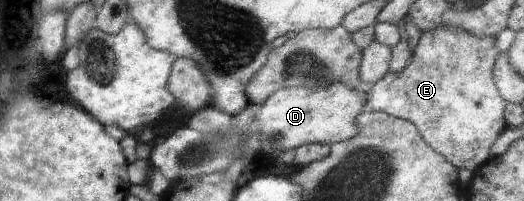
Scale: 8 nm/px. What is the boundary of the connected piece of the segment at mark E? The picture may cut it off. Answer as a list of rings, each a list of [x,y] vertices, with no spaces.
[[[438,25],[436,29],[422,31],[410,62],[402,71],[388,72],[371,86],[360,84],[360,89],[367,92],[366,110],[384,111],[414,123],[425,141],[438,154],[445,155],[458,169],[474,171],[482,162],[489,161],[490,148],[506,126],[504,106],[507,106],[507,102],[500,98],[496,82],[492,82],[496,52],[496,37],[492,35],[482,33],[478,36],[456,25]]]

